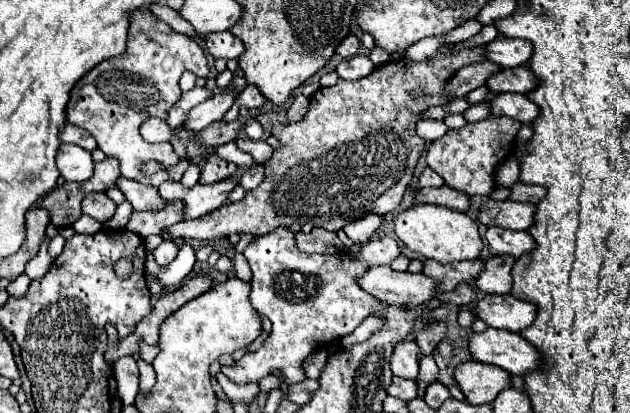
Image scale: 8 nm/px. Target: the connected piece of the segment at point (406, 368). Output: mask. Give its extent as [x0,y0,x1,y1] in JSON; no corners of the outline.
[390,340,420,380]

